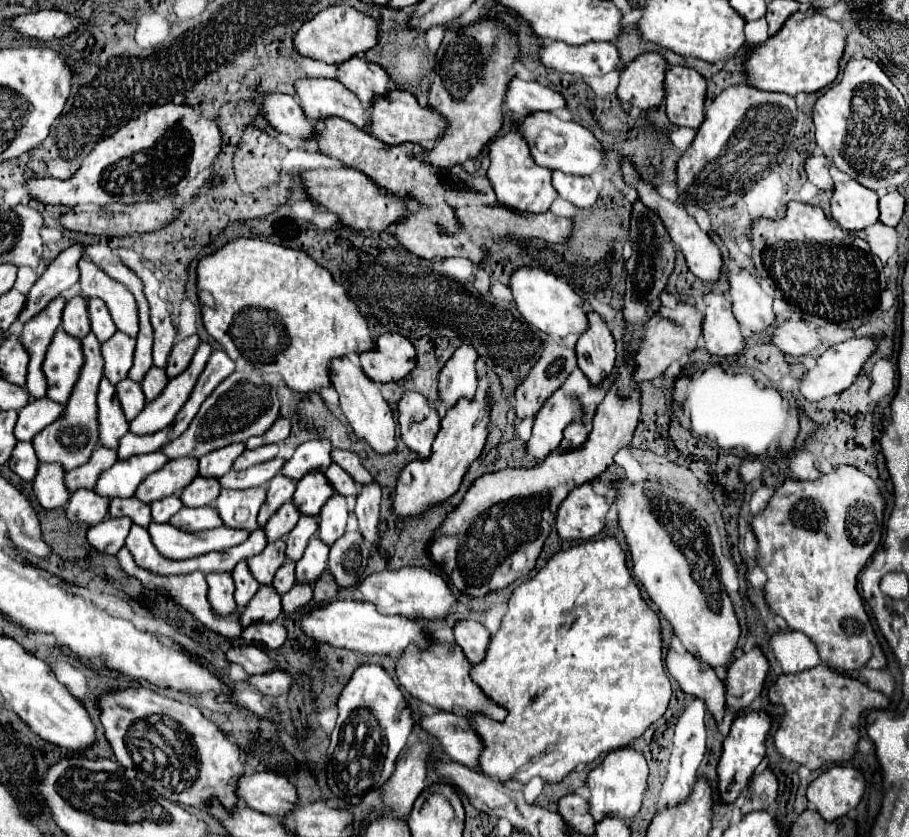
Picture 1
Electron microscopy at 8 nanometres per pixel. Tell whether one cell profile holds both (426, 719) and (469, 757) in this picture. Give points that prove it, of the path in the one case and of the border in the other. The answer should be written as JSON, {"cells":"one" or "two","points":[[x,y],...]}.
{"cells":"one","points":[[445,733]]}

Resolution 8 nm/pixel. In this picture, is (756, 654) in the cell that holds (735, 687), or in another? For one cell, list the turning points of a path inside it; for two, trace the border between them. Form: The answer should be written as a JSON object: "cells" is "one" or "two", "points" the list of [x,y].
{"cells":"one","points":[[735,667]]}

